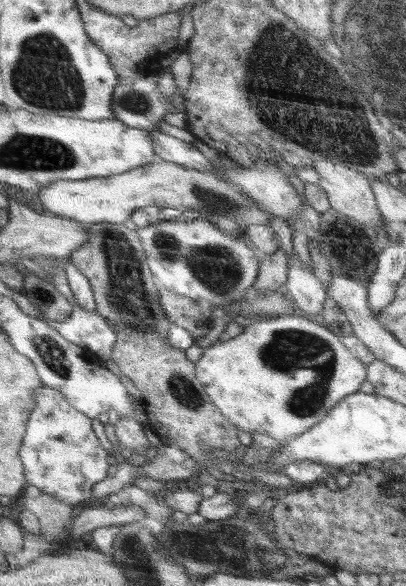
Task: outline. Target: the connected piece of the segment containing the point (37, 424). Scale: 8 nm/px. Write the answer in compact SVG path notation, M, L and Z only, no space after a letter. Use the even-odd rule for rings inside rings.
M47 385L37 388L35 408L27 422L27 434L19 458L25 466L25 482L43 493L53 495L76 509L91 500L93 485L107 477L111 455L103 449L92 428L92 419L73 408L65 395Z

